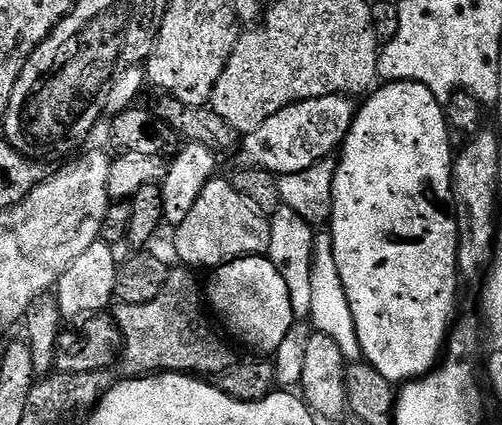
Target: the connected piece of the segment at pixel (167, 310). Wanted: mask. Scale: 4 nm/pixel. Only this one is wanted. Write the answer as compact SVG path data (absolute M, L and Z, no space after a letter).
M179 268L169 272L166 287L158 291L158 299L150 299L150 303L141 305L123 306L124 314L118 317L118 324L124 337L122 366L125 378L161 373L223 375L233 368L234 360L227 343L208 322L209 314L202 300L202 285L196 282L197 274L191 268Z

